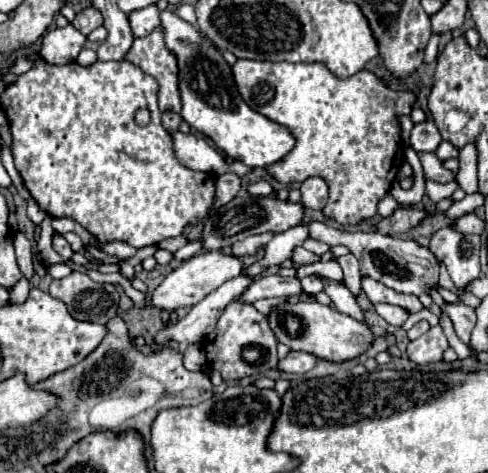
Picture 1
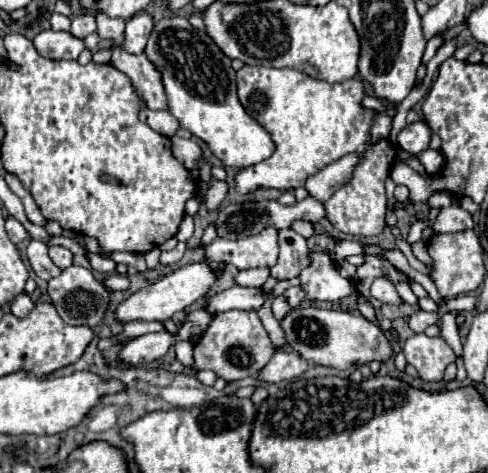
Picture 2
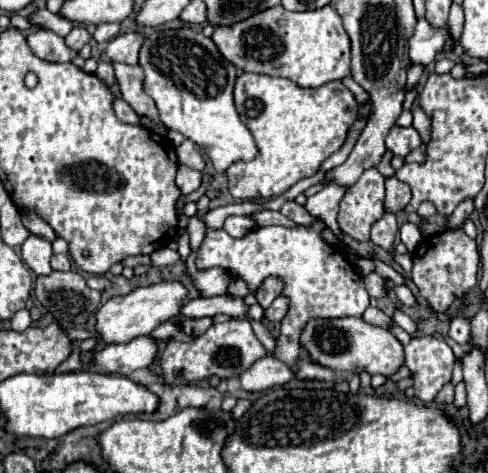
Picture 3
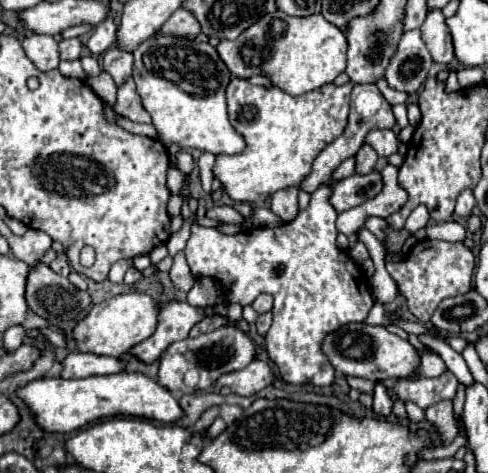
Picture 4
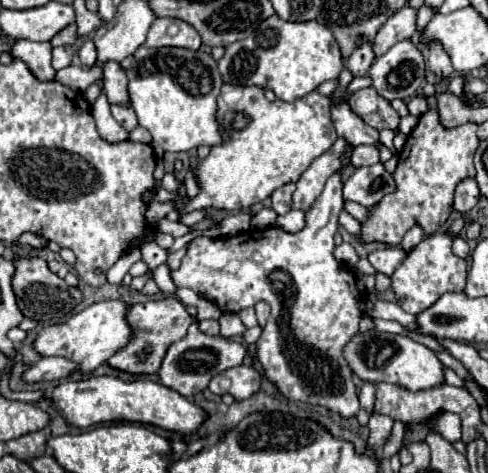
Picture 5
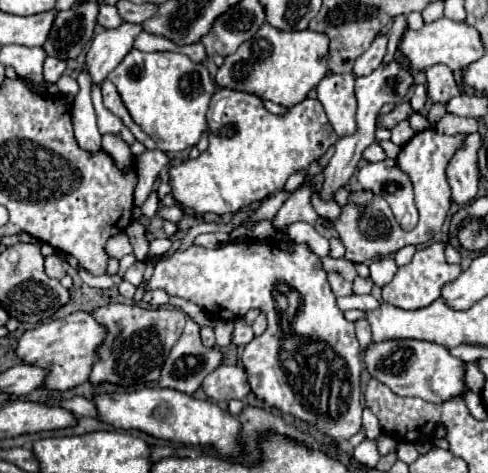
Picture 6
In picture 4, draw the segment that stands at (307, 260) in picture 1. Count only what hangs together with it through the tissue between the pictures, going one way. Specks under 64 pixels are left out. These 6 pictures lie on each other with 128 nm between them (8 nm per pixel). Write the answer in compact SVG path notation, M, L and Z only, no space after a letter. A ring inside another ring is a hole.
M260 294L260 296L252 302L252 308L254 308L258 314L262 314L262 312L272 310L272 304L274 304L272 296L268 296L268 294Z

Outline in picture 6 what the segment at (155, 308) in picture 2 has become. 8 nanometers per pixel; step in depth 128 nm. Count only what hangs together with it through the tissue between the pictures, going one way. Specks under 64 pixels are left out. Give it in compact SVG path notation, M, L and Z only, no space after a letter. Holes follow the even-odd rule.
M74 312L66 318L40 324L34 330L26 330L18 340L16 354L28 364L38 364L44 368L48 366L52 370L46 376L46 388L68 390L88 380L92 364L98 360L100 344L104 344L104 326L96 324L92 312Z

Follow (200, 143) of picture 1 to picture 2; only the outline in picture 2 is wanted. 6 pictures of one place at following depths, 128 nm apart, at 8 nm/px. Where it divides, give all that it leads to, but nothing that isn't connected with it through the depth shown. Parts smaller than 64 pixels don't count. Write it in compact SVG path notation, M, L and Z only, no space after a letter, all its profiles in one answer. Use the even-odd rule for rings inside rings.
M172 136L172 154L188 170L200 170L200 162L206 162L202 148L194 140L184 140L184 138L178 138L178 136Z

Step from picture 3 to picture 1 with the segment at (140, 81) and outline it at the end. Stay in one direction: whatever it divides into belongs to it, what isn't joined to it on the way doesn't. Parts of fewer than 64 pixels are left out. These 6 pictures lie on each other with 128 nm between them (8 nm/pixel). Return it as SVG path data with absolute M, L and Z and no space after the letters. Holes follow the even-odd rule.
M156 28L144 38L136 38L126 60L140 66L146 74L158 80L158 104L160 110L172 110L180 114L180 80L178 80L178 60L174 52L168 52L164 44L164 28Z

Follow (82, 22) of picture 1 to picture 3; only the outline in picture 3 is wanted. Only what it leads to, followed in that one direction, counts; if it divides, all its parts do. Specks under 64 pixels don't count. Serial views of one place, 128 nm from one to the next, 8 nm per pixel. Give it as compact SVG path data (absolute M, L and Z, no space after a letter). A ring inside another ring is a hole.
M76 24L76 26L72 28L72 32L70 32L70 34L68 34L64 40L66 40L66 44L68 44L70 48L80 50L84 44L88 44L88 42L92 40L92 34L88 32L88 28L86 28L86 26Z

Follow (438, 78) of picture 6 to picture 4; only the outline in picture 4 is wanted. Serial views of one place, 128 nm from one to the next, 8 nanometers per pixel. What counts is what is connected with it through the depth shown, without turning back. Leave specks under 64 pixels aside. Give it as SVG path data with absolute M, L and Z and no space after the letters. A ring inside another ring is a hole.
M434 8L428 12L420 30L422 30L422 40L426 42L430 54L436 62L452 62L454 60L452 36L448 32L446 18L440 8Z

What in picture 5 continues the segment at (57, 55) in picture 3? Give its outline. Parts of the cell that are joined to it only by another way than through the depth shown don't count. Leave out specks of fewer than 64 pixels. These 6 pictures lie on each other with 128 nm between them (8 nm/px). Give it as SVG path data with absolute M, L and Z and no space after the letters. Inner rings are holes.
M18 40L12 48L12 56L24 60L30 72L38 80L54 80L56 70L52 68L52 44L50 42Z

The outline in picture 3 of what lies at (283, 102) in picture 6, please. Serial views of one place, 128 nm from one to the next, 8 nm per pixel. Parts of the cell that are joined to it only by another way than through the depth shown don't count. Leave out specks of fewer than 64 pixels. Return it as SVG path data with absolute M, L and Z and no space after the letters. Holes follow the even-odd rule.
M330 4L312 12L288 12L284 6L274 6L248 20L214 28L212 40L234 66L246 72L284 76L304 88L318 88L350 76L350 40L340 14Z

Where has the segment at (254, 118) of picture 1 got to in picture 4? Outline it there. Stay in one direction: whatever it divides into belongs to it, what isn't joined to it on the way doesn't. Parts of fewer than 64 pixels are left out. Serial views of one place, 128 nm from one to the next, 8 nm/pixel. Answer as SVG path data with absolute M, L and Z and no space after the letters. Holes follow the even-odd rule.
M152 36L134 50L132 76L142 104L152 116L152 124L160 132L158 140L164 146L176 142L182 148L198 148L214 156L244 152L244 136L228 120L226 86L232 74L210 42L184 40L180 36Z

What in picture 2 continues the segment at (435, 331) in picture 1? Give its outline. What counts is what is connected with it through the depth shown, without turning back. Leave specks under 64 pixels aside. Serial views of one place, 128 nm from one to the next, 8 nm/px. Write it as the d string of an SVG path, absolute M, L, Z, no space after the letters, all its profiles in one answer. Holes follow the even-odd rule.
M414 334L408 338L404 344L404 354L422 380L442 380L444 368L456 360L456 354L442 336L430 338L426 334Z

